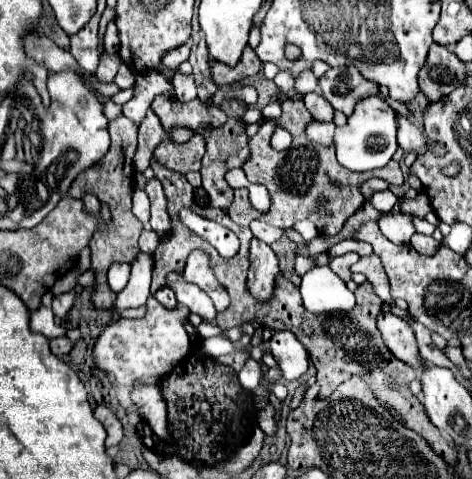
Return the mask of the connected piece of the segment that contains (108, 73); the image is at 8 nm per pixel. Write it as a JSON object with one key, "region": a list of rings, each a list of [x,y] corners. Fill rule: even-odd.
{"region":[[[103,55],[101,61],[99,61],[99,67],[97,67],[97,71],[95,71],[95,77],[97,77],[99,81],[103,81],[103,83],[107,83],[107,81],[111,83],[113,77],[115,77],[115,73],[117,73],[119,63],[121,63],[119,55]]]}

